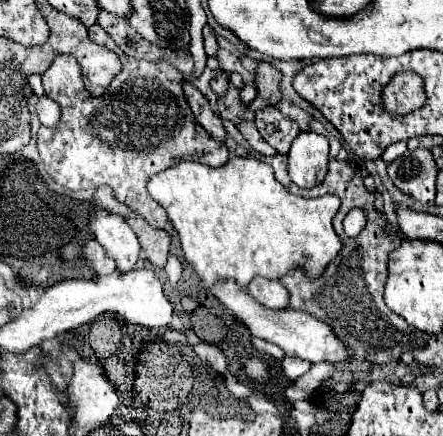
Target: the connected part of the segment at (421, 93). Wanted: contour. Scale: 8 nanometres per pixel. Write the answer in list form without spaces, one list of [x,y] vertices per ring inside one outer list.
[[[413,71],[397,73],[383,87],[383,105],[393,115],[407,115],[421,109],[427,101],[423,79]]]

